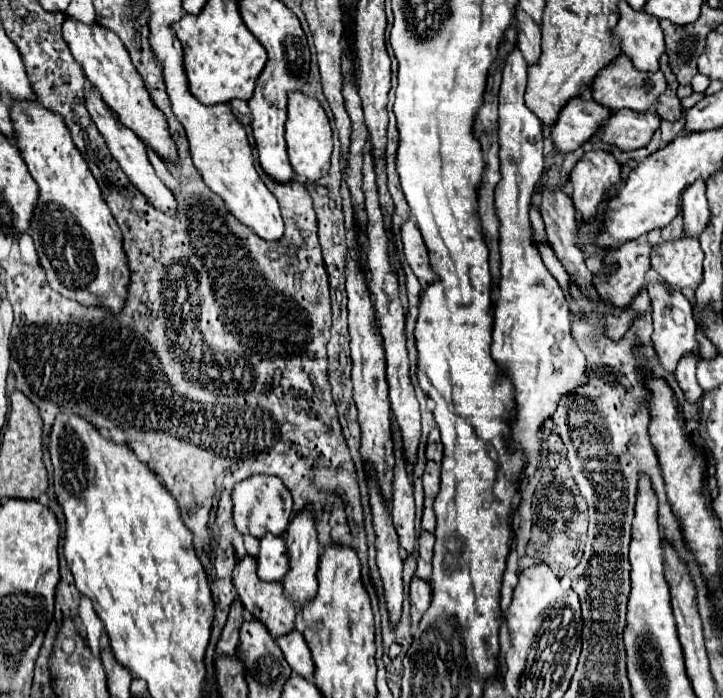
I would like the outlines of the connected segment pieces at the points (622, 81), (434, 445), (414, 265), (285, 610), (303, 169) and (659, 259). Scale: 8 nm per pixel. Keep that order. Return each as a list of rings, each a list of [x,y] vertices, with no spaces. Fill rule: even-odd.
[[[619,55],[615,61],[611,61],[605,69],[599,71],[599,75],[593,81],[593,99],[607,107],[607,109],[615,109],[615,105],[625,105],[629,109],[635,109],[639,113],[645,113],[651,109],[653,103],[657,103],[659,95],[667,89],[667,81],[663,77],[663,73],[645,73],[645,71],[637,71],[633,69],[631,61],[627,61],[627,57]]]
[[[431,429],[429,437],[427,437],[427,451],[425,451],[427,459],[431,461],[437,461],[441,463],[441,457],[443,457],[443,445],[441,445],[441,439],[439,439],[439,429]]]
[[[409,219],[401,225],[401,241],[403,241],[403,253],[405,253],[409,267],[413,269],[413,273],[421,281],[421,287],[425,287],[429,281],[435,279],[435,273],[431,271],[427,249],[425,249],[423,237],[421,237],[415,221]]]
[[[247,555],[243,561],[239,561],[239,565],[233,571],[233,583],[235,583],[235,591],[237,591],[243,607],[247,611],[251,611],[255,615],[255,619],[259,619],[269,629],[269,633],[275,639],[277,637],[283,637],[283,635],[287,635],[287,633],[291,633],[295,629],[297,611],[295,611],[293,601],[285,595],[281,583],[267,583],[267,581],[261,581],[259,579],[255,557]]]
[[[301,91],[289,95],[289,113],[285,123],[285,141],[289,151],[291,167],[297,175],[305,177],[307,181],[319,181],[329,173],[329,159],[333,151],[333,137],[329,119],[321,107],[321,103],[313,97],[303,95]]]
[[[681,237],[653,249],[651,265],[673,287],[697,289],[703,283],[705,253],[699,239]]]

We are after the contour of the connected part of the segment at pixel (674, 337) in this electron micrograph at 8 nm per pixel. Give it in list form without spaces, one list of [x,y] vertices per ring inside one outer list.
[[[649,285],[649,295],[651,295],[651,309],[653,309],[653,343],[655,351],[659,355],[659,361],[667,371],[675,371],[679,357],[685,353],[699,353],[697,341],[695,341],[695,321],[693,321],[693,307],[691,303],[683,297],[681,291],[673,289],[667,291],[663,285]]]

